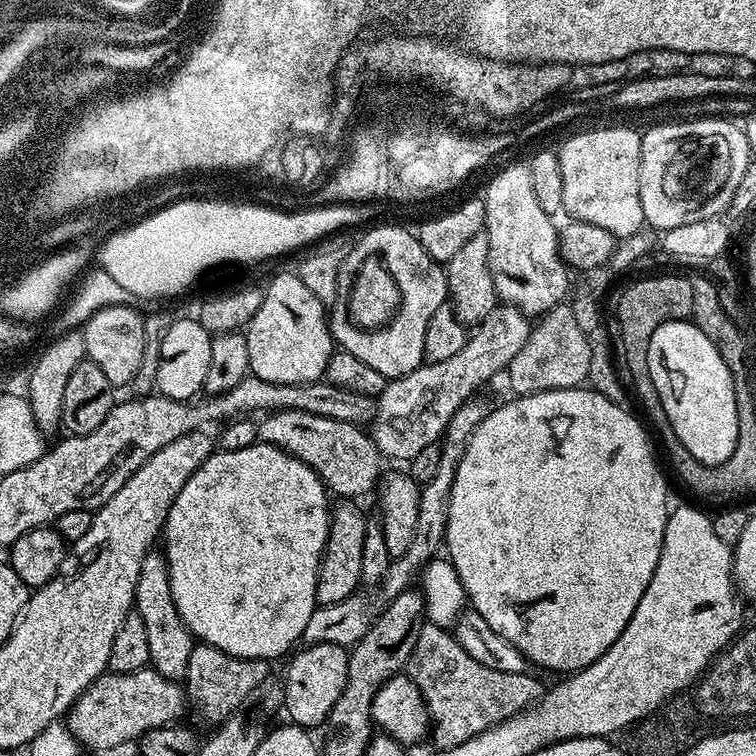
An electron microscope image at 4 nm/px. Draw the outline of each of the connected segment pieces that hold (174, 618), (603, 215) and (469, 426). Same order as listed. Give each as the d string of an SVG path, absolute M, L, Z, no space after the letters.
M159 551L146 554L142 570L138 574L135 611L139 612L142 622L146 622L146 639L150 642L150 664L158 674L180 682L186 674L186 665L190 662L190 650L194 643L192 632L178 614L174 604L174 594L170 592L168 561Z
M592 128L589 132L580 132L577 136L570 137L561 148L558 148L560 165L562 166L562 198L568 215L573 221L593 223L594 226L608 230L617 238L633 235L645 227L646 221L642 214L642 198L640 197L640 138L641 133L635 132L632 128Z
M478 398L468 400L455 412L447 424L447 430L440 442L441 461L438 462L437 473L434 478L420 489L419 508L417 525L414 526L413 540L410 541L409 549L404 555L393 558L386 574L380 579L378 591L384 595L385 601L393 600L398 594L409 591L413 587L412 579L417 579L418 573L424 565L433 559L443 545L446 522L449 514L450 490L453 488L454 474L457 472L457 465L461 462L462 454L466 446L485 417L489 413L489 407L479 401Z

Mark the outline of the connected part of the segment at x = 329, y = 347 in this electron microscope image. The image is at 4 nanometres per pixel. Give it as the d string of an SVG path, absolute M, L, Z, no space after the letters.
M284 272L264 288L264 301L246 329L250 350L251 375L266 382L309 384L328 371L334 353L334 341L326 305L300 280L299 275Z

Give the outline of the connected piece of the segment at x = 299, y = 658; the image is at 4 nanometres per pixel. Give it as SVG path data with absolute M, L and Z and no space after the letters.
M310 644L301 647L291 657L288 677L282 683L282 708L288 711L287 719L291 723L309 730L316 730L319 724L327 725L330 710L334 710L338 698L342 698L346 686L348 653L348 648L337 644Z

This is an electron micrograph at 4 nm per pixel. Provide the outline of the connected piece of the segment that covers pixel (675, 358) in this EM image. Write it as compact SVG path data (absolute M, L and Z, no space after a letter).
M687 319L671 320L658 330L654 330L654 338L650 338L648 351L650 362L650 378L658 390L658 398L662 398L662 410L666 410L666 418L678 434L678 442L698 458L698 462L715 466L726 462L730 454L734 454L734 446L738 438L738 410L735 408L735 384L723 356L717 348L717 341Z

